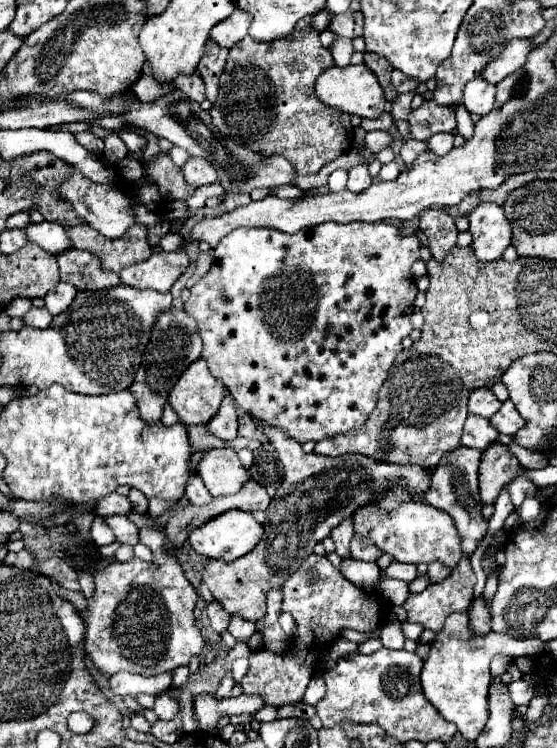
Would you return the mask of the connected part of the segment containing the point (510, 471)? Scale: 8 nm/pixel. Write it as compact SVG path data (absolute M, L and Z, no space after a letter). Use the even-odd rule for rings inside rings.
M492 444L490 448L486 448L486 452L482 452L482 460L480 460L480 500L482 506L494 504L502 486L508 484L516 472L518 472L520 464L516 460L516 456L512 456L508 452L506 446L502 444Z

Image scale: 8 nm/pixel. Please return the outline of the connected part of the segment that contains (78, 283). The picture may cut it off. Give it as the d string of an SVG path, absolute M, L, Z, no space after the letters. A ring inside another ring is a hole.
M76 248L56 256L60 266L60 280L74 284L78 290L98 290L120 284L118 274L104 272L100 260L90 252L80 252Z

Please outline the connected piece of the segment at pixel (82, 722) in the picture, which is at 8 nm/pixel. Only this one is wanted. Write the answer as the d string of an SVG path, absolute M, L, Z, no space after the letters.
M76 712L76 714L72 714L70 718L68 718L68 728L72 730L72 732L90 732L92 730L92 726L94 726L94 720L88 716L88 714L84 714L84 712Z

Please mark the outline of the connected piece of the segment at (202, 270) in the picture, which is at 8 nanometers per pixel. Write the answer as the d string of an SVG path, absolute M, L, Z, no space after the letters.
M212 250L208 252L200 252L198 254L198 260L196 260L196 270L192 274L192 282L186 282L186 288L192 288L192 284L196 284L208 270L210 270L210 264L212 264Z

